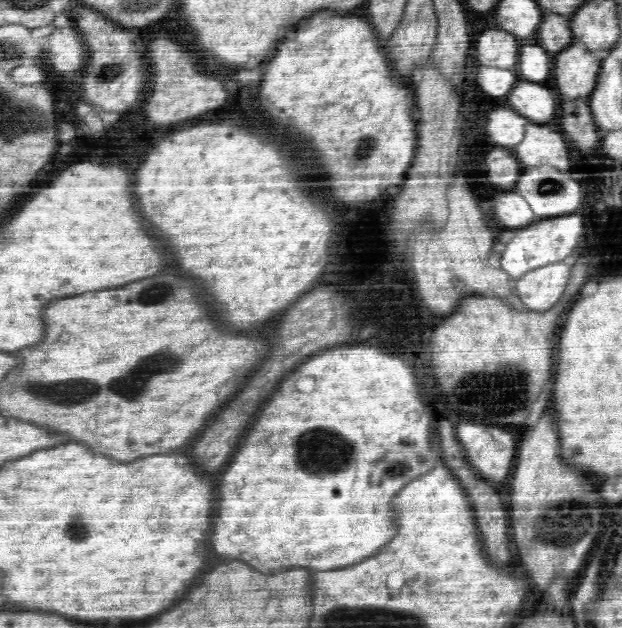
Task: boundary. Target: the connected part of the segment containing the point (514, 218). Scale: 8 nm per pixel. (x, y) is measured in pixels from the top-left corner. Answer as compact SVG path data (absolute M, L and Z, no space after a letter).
M515 190L514 192L501 194L496 200L488 204L494 204L494 206L488 206L488 208L494 208L492 210L494 212L493 216L496 216L508 228L528 226L528 224L532 224L536 220L528 201Z

